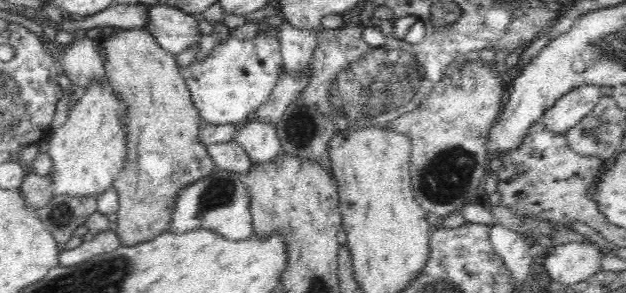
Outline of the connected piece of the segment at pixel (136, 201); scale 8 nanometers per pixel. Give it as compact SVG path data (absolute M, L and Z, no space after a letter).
M145 27L107 30L106 35L99 39L99 47L105 57L105 79L128 112L123 122L127 129L127 158L113 183L120 204L115 232L122 246L134 246L167 231L174 202L181 189L208 175L215 168L215 163L207 152L207 146L198 137L202 120L191 101L190 90L176 57L165 51Z

